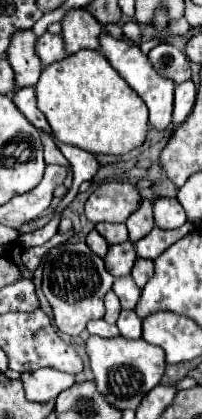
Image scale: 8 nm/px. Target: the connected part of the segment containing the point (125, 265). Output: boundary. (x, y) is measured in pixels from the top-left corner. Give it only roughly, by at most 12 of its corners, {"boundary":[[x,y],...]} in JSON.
{"boundary":[[133,243],[109,247],[105,267],[113,277],[131,273]]}

